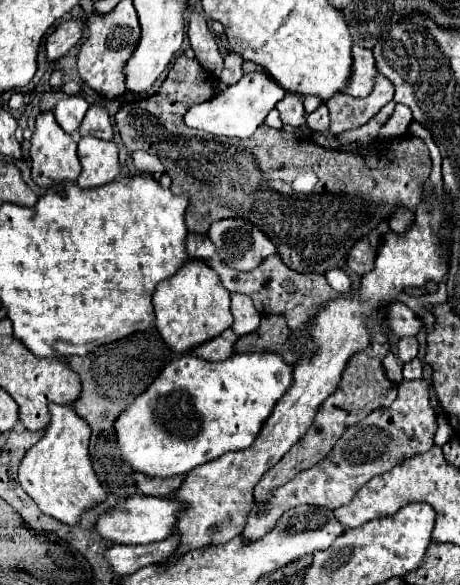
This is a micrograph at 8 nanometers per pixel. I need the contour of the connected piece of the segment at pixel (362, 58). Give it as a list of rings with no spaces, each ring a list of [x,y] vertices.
[[[353,46],[353,58],[355,58],[355,70],[351,74],[351,86],[347,86],[347,94],[355,98],[365,98],[373,90],[375,76],[379,74],[375,68],[375,58],[371,50]]]

